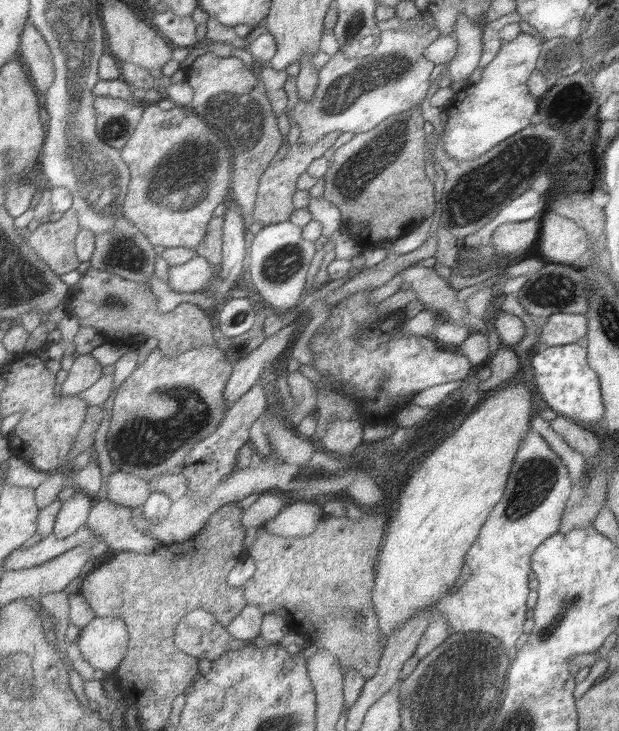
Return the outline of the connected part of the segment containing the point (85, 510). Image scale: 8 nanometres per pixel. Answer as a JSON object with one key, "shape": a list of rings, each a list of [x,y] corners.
{"shape":[[[77,492],[75,496],[71,496],[69,500],[63,500],[57,516],[55,516],[55,526],[51,536],[63,540],[71,534],[75,534],[89,518],[89,510],[93,502],[87,498],[85,492]]]}

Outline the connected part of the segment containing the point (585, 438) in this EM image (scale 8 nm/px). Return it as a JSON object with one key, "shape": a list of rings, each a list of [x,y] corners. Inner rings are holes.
{"shape":[[[557,414],[557,418],[551,420],[551,428],[565,440],[567,446],[577,450],[585,458],[595,456],[599,452],[599,440],[595,440],[595,434],[591,434],[589,430],[579,428],[577,424],[573,424],[573,420],[569,422],[567,418]]]}

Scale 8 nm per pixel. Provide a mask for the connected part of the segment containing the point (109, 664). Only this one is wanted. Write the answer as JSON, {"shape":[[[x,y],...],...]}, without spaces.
{"shape":[[[117,616],[93,618],[79,630],[77,646],[81,650],[81,658],[87,660],[93,670],[115,672],[127,654],[129,632],[125,622]]]}

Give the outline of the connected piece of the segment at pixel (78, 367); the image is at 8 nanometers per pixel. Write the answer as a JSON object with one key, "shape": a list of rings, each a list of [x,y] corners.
{"shape":[[[91,354],[77,356],[73,360],[73,366],[71,366],[63,386],[61,386],[61,392],[65,394],[65,398],[69,398],[71,394],[79,394],[79,392],[95,386],[95,382],[103,378],[101,370],[103,370],[103,366],[97,364]]]}

